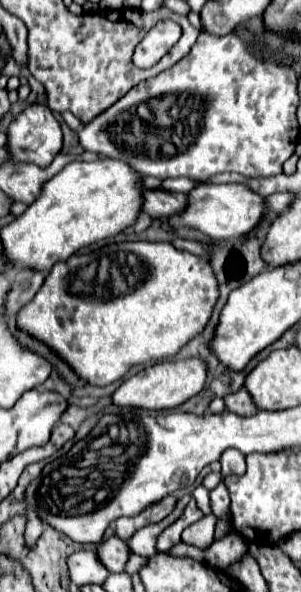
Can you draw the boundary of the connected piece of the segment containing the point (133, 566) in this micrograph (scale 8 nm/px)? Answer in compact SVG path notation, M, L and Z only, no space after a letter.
M132 554L130 560L128 560L128 564L126 564L126 572L128 572L128 574L134 574L134 572L138 572L140 568L144 568L144 564L148 564L148 558L146 558L146 556Z

